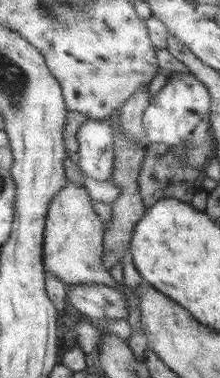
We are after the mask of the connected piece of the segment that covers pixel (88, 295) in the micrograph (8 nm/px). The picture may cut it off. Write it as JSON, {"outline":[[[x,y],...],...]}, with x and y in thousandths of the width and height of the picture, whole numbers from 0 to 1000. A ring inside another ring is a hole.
{"outline":[[[441,749],[323,754],[309,765],[309,802],[427,852],[482,844],[573,847],[586,833],[591,786],[564,799],[541,765]]]}

